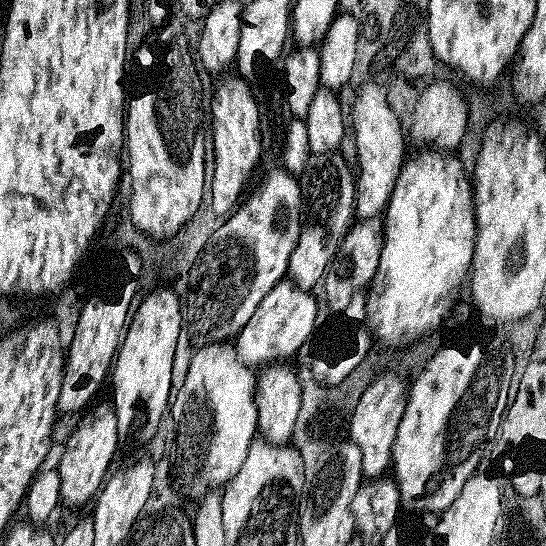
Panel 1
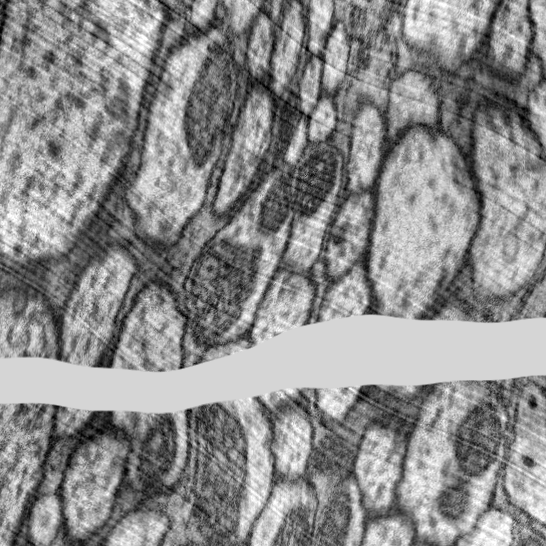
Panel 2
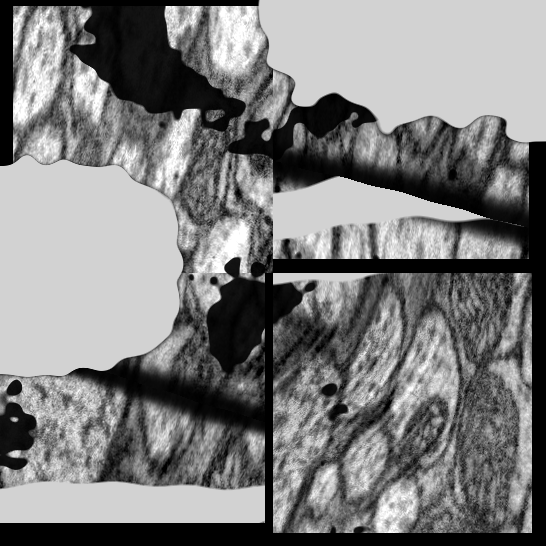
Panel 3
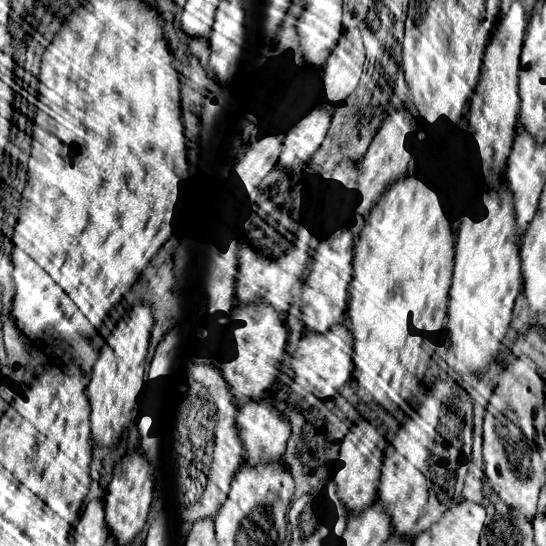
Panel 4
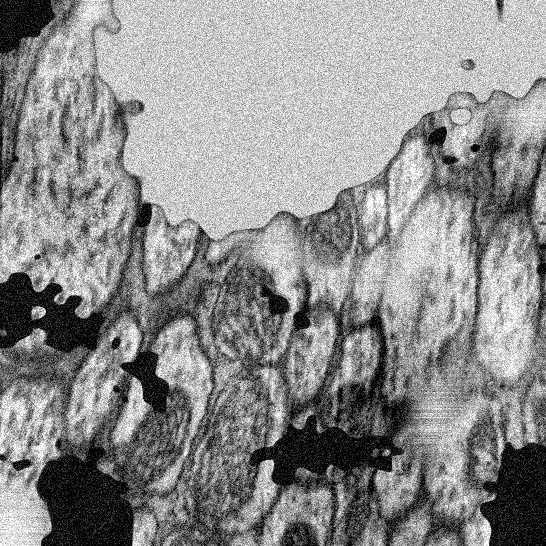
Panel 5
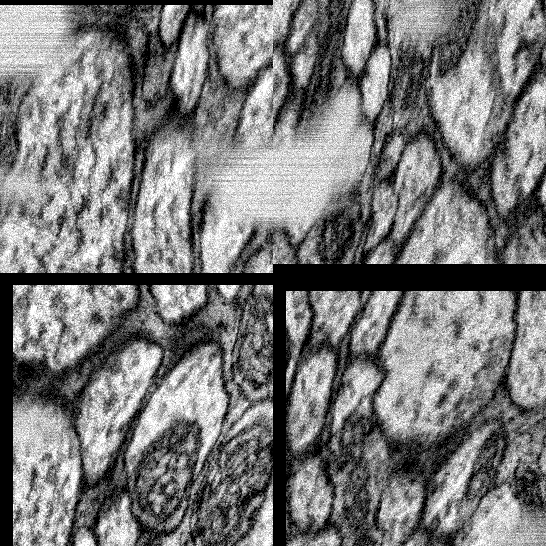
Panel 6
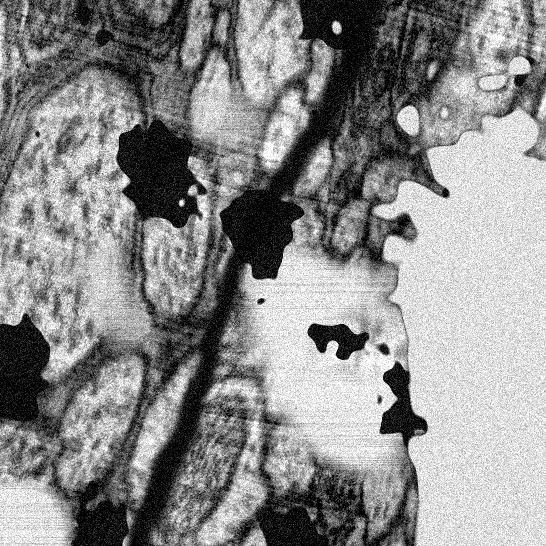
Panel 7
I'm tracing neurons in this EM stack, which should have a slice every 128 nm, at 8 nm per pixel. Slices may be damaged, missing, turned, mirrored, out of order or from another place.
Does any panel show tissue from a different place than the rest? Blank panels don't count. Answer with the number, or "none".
none

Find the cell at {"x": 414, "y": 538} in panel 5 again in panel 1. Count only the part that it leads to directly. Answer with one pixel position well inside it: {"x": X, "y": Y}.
{"x": 376, "y": 504}

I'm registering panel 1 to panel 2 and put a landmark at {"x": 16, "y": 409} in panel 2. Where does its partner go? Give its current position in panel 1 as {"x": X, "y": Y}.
{"x": 22, "y": 400}

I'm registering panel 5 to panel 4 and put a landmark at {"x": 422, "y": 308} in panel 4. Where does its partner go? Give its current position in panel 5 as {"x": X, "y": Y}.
{"x": 444, "y": 306}

